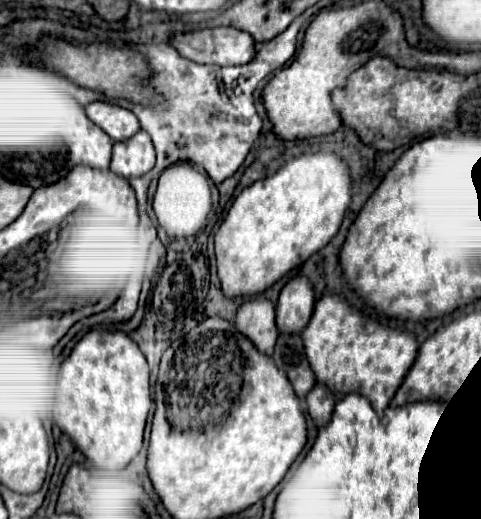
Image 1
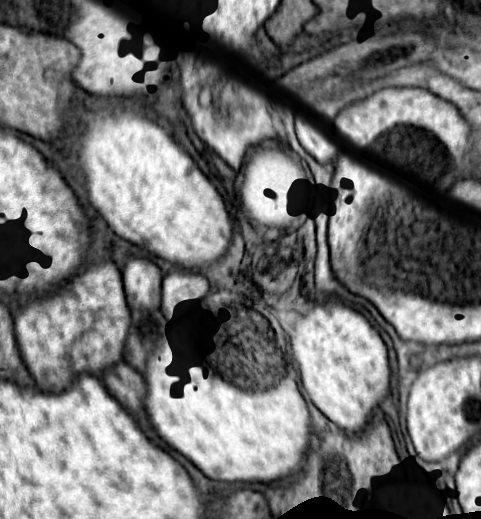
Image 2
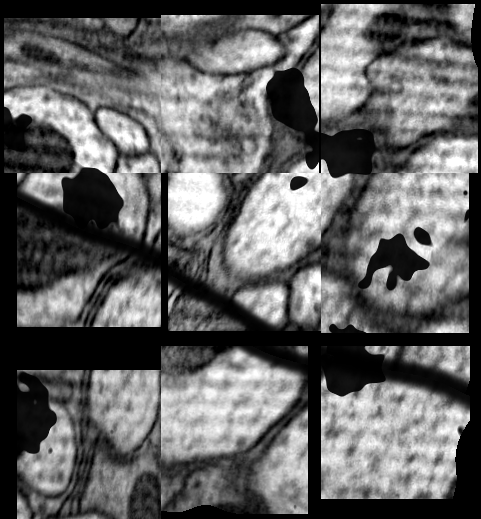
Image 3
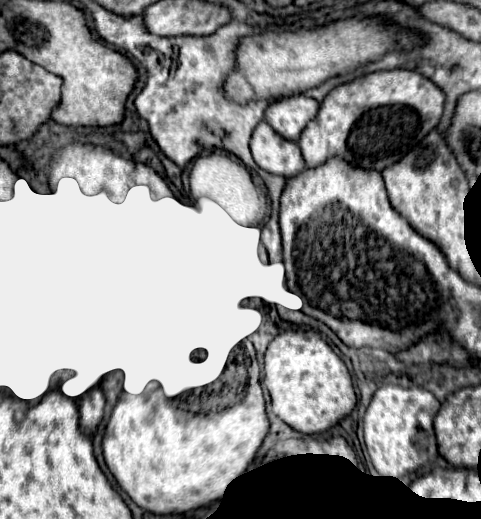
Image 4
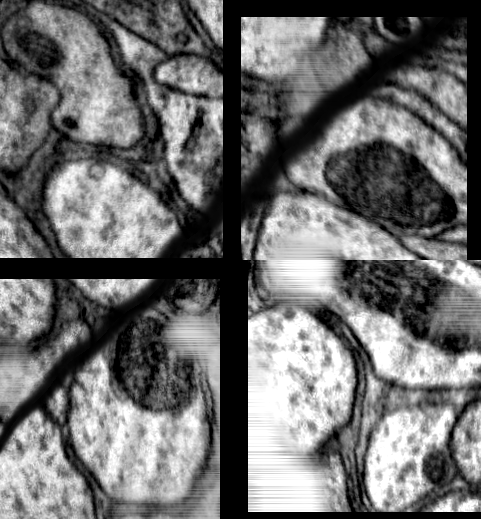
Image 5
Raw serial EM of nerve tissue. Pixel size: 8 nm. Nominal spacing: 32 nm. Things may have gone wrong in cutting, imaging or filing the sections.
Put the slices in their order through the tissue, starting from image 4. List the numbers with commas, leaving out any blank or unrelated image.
4, 1, 3, 2, 5

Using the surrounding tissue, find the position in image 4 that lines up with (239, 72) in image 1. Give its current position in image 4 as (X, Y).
(156, 45)

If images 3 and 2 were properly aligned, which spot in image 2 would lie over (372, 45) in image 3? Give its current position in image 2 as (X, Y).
(76, 27)

